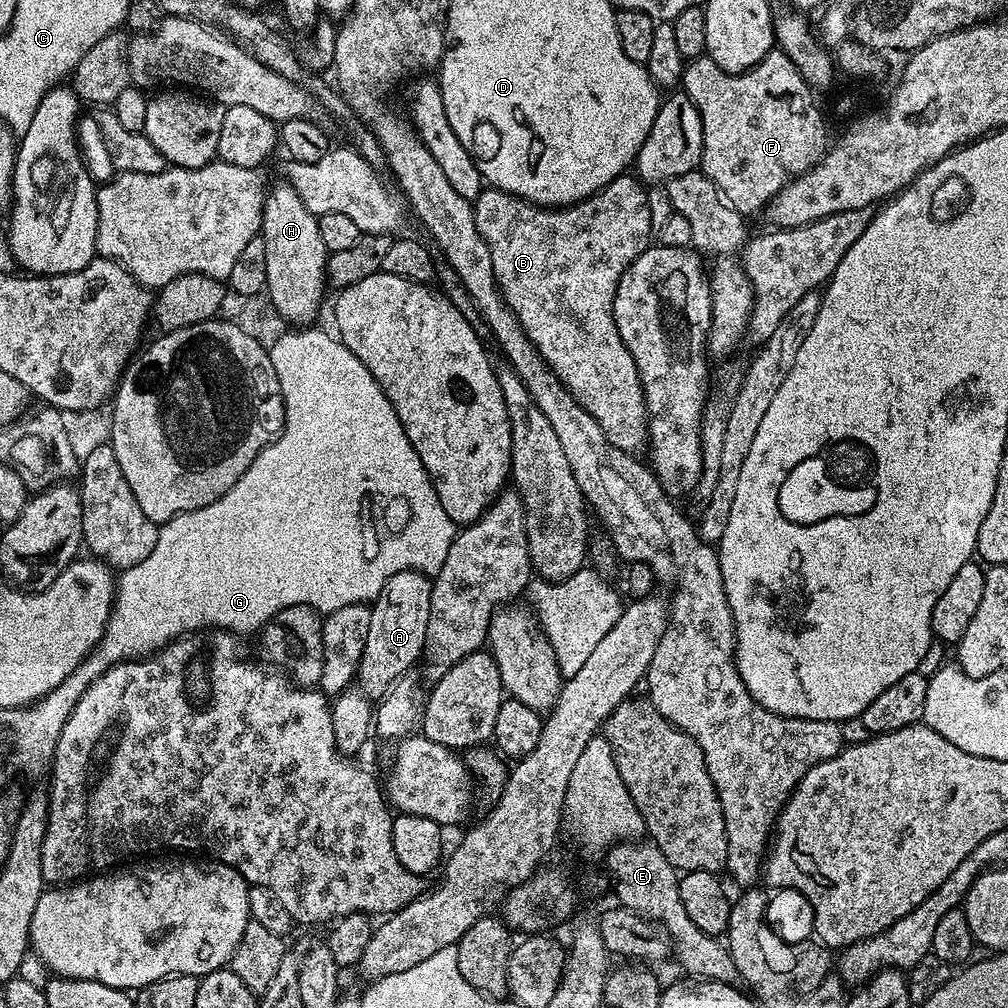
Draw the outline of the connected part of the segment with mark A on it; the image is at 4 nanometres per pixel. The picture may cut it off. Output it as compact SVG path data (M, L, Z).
M399 572L382 586L370 607L370 630L366 630L366 646L356 671L358 688L372 702L379 701L399 676L405 675L416 659L423 657L428 642L430 594L432 580L423 572Z

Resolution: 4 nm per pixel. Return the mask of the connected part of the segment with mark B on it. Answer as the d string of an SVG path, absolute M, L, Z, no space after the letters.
M625 174L614 178L614 182L607 184L602 191L595 192L594 195L587 196L584 200L579 200L577 204L567 206L531 204L529 200L524 200L521 196L512 196L509 192L491 186L485 187L480 194L480 197L475 197L472 206L474 222L478 226L478 234L482 234L486 246L490 250L490 262L494 270L494 278L504 301L511 306L522 330L528 335L530 342L538 350L538 354L542 354L544 361L554 370L558 379L567 386L573 398L596 419L598 426L602 426L608 441L621 448L623 452L639 453L639 448L643 449L648 443L648 403L644 401L644 391L638 374L638 366L634 362L630 350L626 350L626 342L622 342L622 338L618 334L618 326L614 322L612 307L614 306L614 294L618 290L618 282L622 278L622 274L648 249L654 240L650 202L645 185L635 175Z

